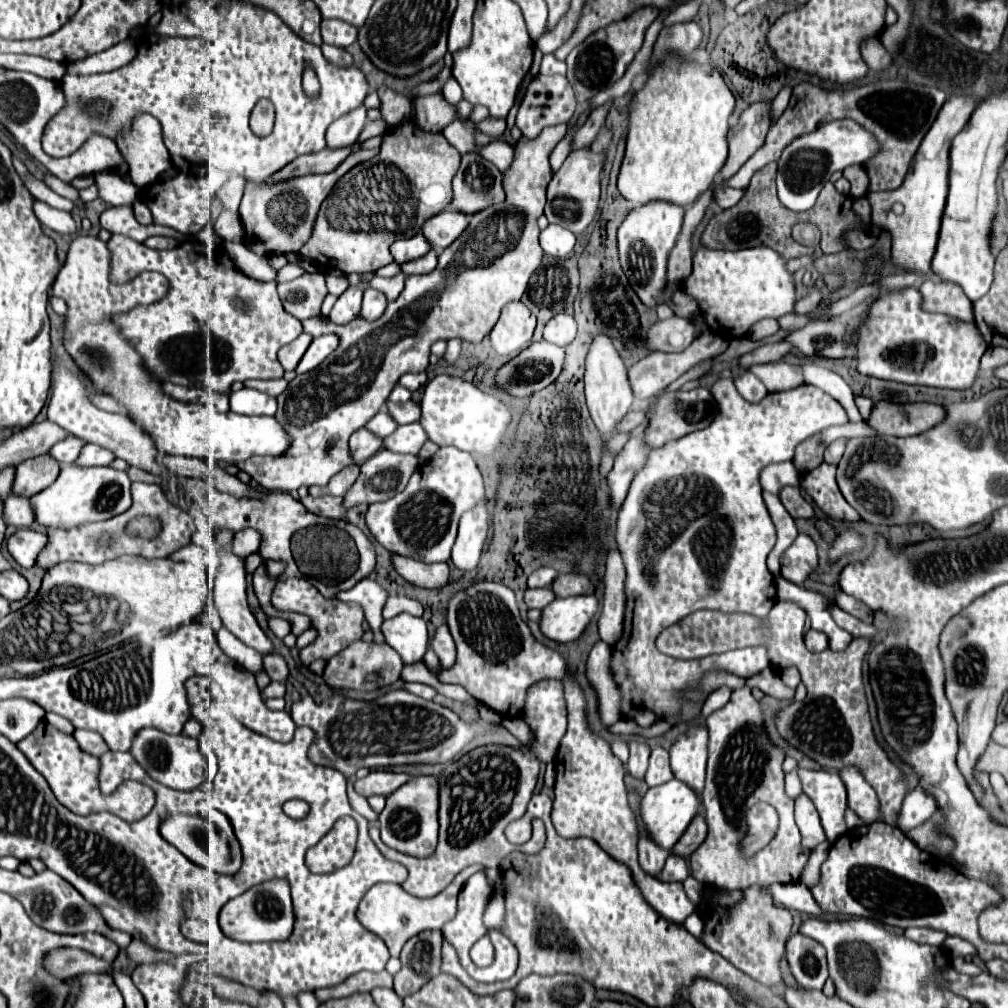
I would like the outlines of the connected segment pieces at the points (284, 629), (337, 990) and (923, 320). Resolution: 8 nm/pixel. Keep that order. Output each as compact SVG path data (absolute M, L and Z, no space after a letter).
M268 618L268 624L270 624L270 630L274 632L278 638L284 638L290 634L290 624L282 618Z
M386 970L380 972L380 974L360 972L360 974L350 976L344 984L320 988L314 994L320 1002L324 1002L324 1000L330 1000L330 998L344 998L344 996L350 996L354 992L370 992L372 988L392 988L392 976Z
M906 288L902 294L888 294L870 306L866 320L858 328L856 346L858 346L860 374L904 384L920 384L920 386L952 388L952 390L968 390L974 386L980 370L980 358L986 352L986 342L974 322L962 322L954 316L924 312L922 296L914 288Z

